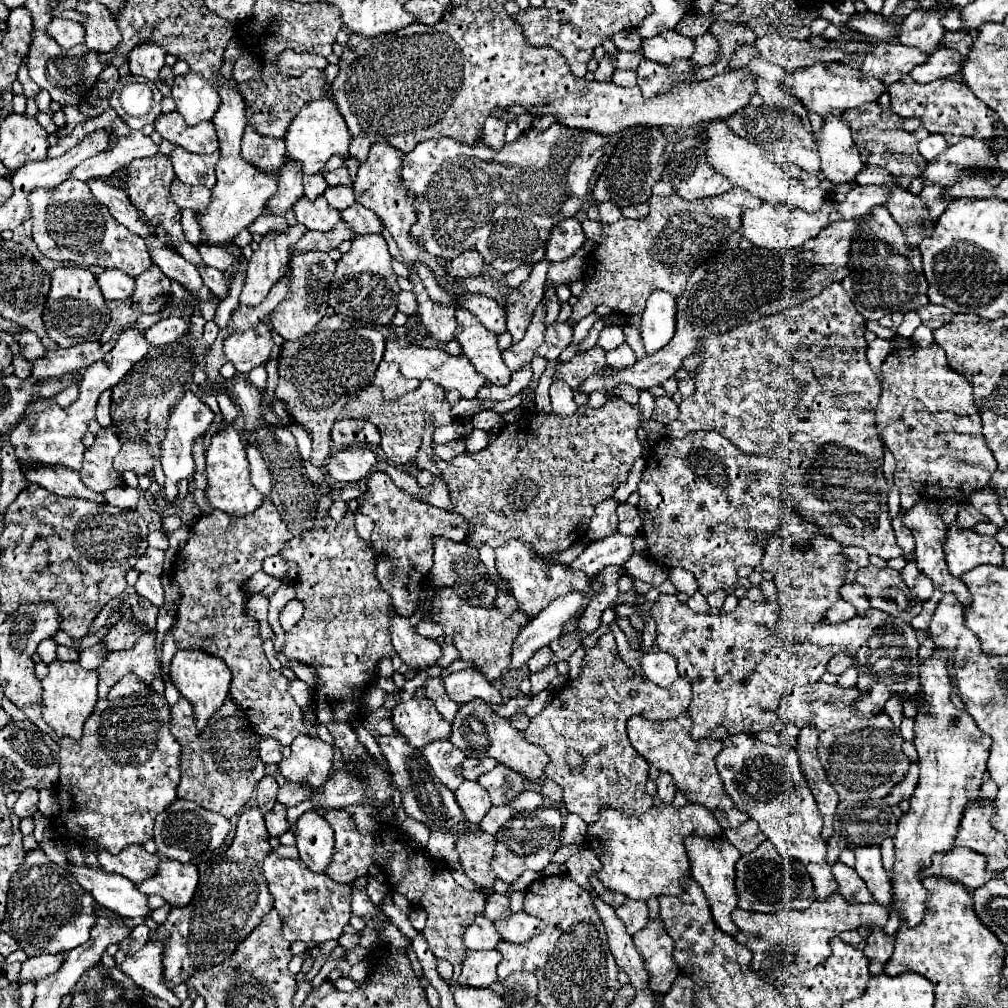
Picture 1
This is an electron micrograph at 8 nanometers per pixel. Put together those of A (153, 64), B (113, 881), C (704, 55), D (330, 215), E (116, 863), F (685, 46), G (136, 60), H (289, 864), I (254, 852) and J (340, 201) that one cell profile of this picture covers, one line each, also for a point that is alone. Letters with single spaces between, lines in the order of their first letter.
A G
B
C
D
E
F
H
I
J

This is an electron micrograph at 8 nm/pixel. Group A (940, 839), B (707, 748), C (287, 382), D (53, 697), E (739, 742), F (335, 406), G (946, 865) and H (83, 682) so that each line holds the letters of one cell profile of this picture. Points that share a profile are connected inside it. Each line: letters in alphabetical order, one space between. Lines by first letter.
A
B
C F
D H
E
G

